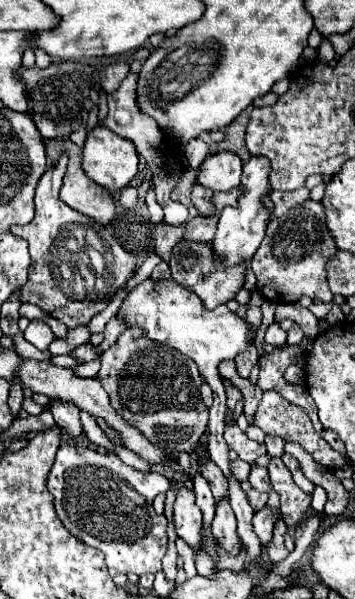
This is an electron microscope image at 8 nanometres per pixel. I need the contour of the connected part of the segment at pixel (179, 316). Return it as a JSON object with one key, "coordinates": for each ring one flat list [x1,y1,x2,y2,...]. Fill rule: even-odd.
{"coordinates":[[146,278,144,282,136,284,132,290,126,292,126,298,116,312,116,318,130,328,140,328,146,338,174,348,198,364,200,374,206,378,213,391,214,402,210,406,210,422,208,422,208,452,210,452,210,458,216,462,216,466,230,480,230,474,226,472,226,468,230,468,228,444,224,440,227,397,222,379,218,374,218,362,234,360,236,354,246,350,248,338,250,338,246,320,238,318,226,306,206,310,202,306,202,300,198,300,198,296,194,296,194,292,190,292,188,288,182,288,182,284,174,280,154,282,152,278]]}

